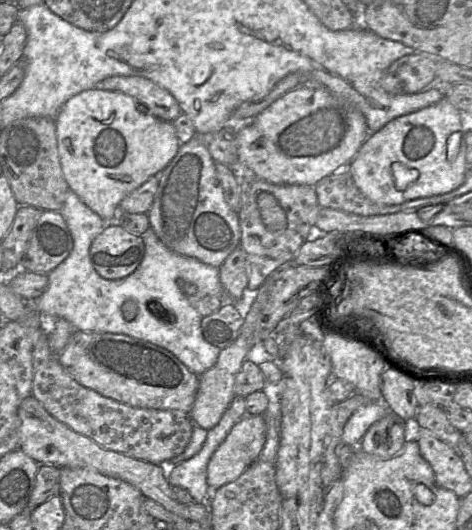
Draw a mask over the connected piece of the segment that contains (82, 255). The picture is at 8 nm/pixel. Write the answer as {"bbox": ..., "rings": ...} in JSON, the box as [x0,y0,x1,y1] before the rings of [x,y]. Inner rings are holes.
{"bbox":[32,189,232,376],"rings":[[[69,189],[63,207],[59,212],[63,215],[72,236],[73,248],[68,257],[48,273],[48,286],[40,297],[32,301],[33,310],[45,319],[63,318],[70,322],[76,331],[125,334],[153,343],[170,351],[198,376],[215,365],[222,349],[205,340],[201,329],[202,316],[190,304],[183,293],[182,284],[194,284],[201,294],[217,296],[222,302],[223,300],[232,300],[225,293],[220,282],[219,267],[214,267],[195,258],[171,251],[162,243],[153,229],[149,227],[141,235],[145,244],[145,254],[138,268],[123,279],[105,279],[98,274],[91,263],[90,248],[92,242],[103,231],[107,222],[91,210],[71,189]],[[153,303],[160,304],[164,312],[156,312]]]}

